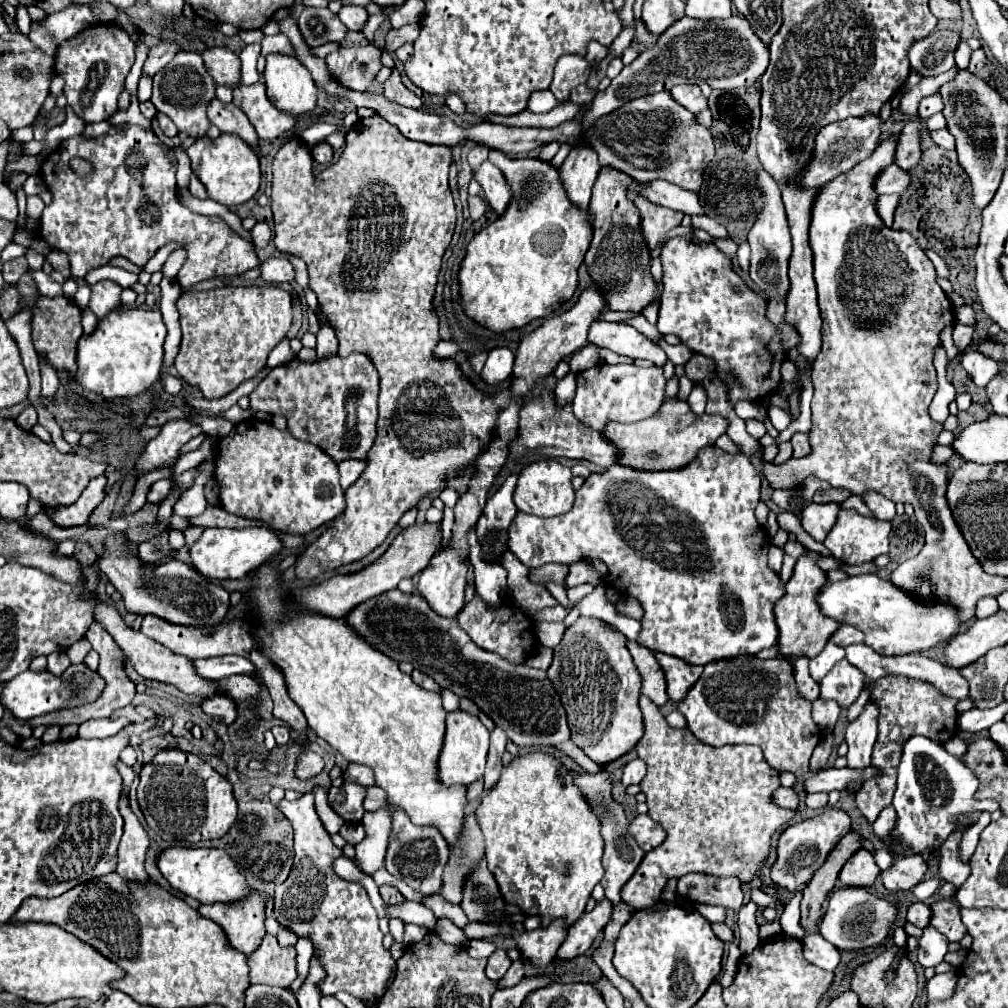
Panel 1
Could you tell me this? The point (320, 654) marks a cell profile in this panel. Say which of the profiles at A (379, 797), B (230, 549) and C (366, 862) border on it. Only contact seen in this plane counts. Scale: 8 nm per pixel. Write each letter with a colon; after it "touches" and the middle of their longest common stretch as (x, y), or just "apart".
A: touches (383, 791)
B: touches (261, 566)
C: touches (391, 805)

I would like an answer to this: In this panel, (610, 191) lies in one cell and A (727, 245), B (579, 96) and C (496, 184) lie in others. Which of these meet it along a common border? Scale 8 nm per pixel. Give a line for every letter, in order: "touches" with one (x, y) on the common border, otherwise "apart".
A: apart
B: apart
C: apart

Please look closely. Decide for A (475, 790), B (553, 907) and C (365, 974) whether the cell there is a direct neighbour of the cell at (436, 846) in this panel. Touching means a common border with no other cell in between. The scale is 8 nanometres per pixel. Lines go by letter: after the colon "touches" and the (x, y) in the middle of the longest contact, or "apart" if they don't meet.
A: apart
B: apart
C: apart

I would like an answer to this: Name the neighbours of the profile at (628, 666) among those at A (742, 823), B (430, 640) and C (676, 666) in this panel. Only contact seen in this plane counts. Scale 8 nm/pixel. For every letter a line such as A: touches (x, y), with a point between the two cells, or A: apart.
A: touches (642, 721)
B: touches (561, 703)
C: apart

